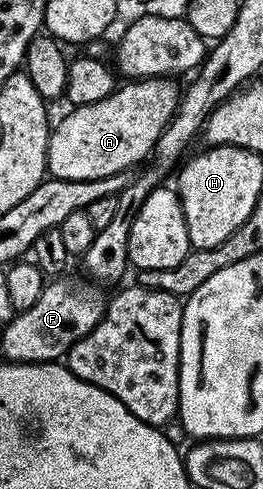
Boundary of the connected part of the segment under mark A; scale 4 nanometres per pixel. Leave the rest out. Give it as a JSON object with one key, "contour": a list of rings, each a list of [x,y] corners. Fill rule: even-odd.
{"contour":[[[167,77],[133,79],[125,83],[122,89],[121,86],[114,88],[113,93],[107,95],[107,99],[99,99],[99,103],[70,108],[70,113],[58,125],[56,122],[52,126],[48,172],[59,179],[103,179],[107,175],[132,170],[132,165],[140,166],[152,154],[159,135],[163,135],[177,110],[179,85],[177,89],[175,82],[176,80]]]}

